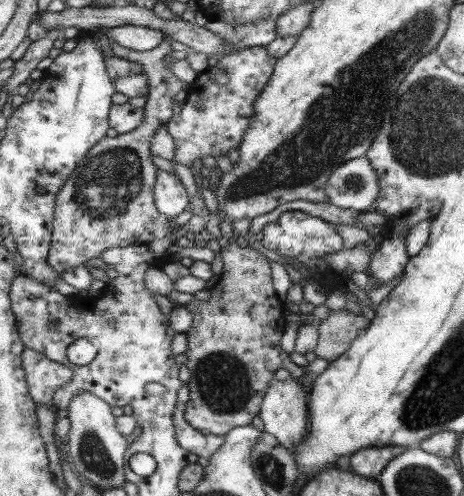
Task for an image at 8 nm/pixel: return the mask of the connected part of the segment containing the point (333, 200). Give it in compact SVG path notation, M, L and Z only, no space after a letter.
M365 156L358 157L333 171L325 190L331 204L362 213L372 210L380 193L380 180L372 162Z

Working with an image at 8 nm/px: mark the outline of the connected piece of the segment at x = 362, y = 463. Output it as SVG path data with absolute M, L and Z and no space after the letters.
M412 444L412 446L376 446L376 448L360 448L358 452L350 454L350 468L353 474L362 476L366 479L377 479L381 476L381 473L387 468L388 462L395 456L402 454L408 447L418 446L418 444Z

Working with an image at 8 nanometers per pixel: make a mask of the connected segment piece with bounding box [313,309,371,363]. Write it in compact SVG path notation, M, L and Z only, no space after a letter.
M348 310L331 311L327 318L320 320L316 326L319 340L315 352L317 358L325 358L328 362L344 355L352 346L353 341L364 330L368 329L370 316L356 315Z

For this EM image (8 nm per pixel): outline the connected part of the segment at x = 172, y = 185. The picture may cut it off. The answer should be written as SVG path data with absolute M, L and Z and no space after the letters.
M158 170L155 197L157 209L167 218L176 218L187 210L188 192L179 177L170 172Z

